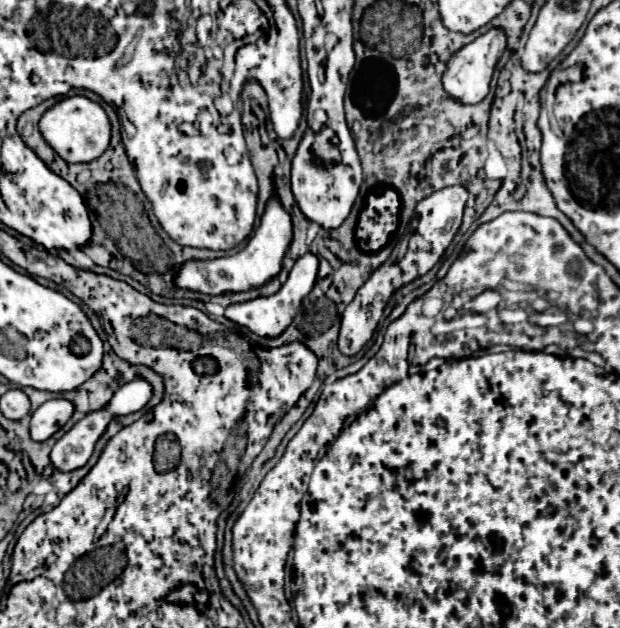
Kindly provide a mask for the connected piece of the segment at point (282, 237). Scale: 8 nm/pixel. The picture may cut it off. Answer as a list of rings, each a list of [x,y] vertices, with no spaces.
[[[271,200],[267,204],[267,210],[261,218],[259,228],[255,230],[255,234],[251,236],[249,244],[235,256],[225,256],[225,258],[217,258],[217,260],[191,260],[187,264],[181,266],[175,284],[179,288],[191,288],[203,294],[223,294],[223,292],[241,292],[241,290],[251,290],[251,288],[259,288],[261,284],[265,284],[265,280],[277,276],[277,272],[281,270],[281,258],[287,250],[291,242],[291,220],[289,214],[281,208],[279,200]]]

